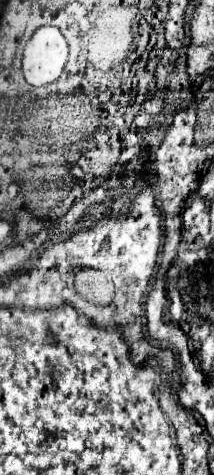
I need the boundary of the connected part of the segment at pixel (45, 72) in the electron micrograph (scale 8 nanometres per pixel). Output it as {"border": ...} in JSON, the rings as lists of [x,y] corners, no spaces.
{"border":[[[56,27],[34,31],[22,53],[22,73],[34,87],[54,83],[66,65],[68,43]]]}

